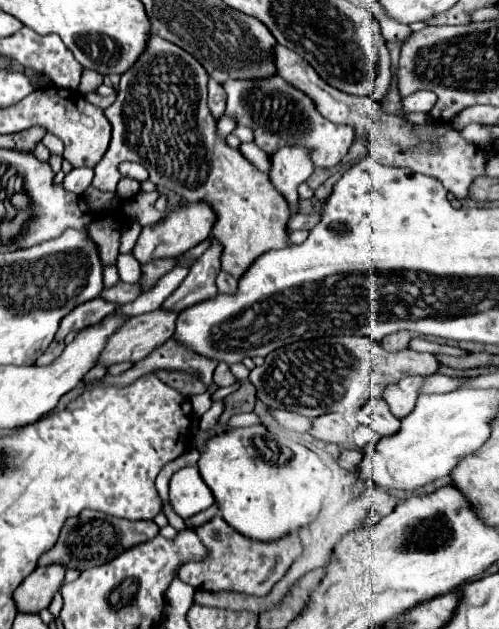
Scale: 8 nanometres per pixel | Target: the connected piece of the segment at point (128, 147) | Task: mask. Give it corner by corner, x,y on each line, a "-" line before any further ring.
150,35
148,47
136,61
134,69
122,75
116,101
104,109
104,115
112,125
112,141
102,161
94,167
92,185
104,193
114,193
114,185
118,181
114,179
114,175
118,175
118,163
136,161
146,167
154,185
182,195
188,203
196,201
210,205
216,213
212,237
222,245
222,269
240,279
256,257
270,249
282,249
288,245
286,223
292,211
286,199
270,183
268,173
260,173
242,157
238,149
230,149
226,141
216,135
216,119
206,107
206,83
208,73
190,53
170,45
158,35

